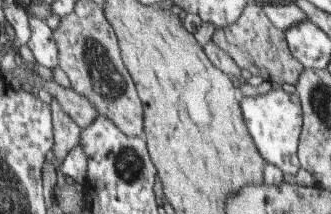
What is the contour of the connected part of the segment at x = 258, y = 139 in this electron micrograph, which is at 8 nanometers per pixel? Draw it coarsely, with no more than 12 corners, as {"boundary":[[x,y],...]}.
{"boundary":[[299,94],[239,95],[261,157],[283,174],[302,166]]}

